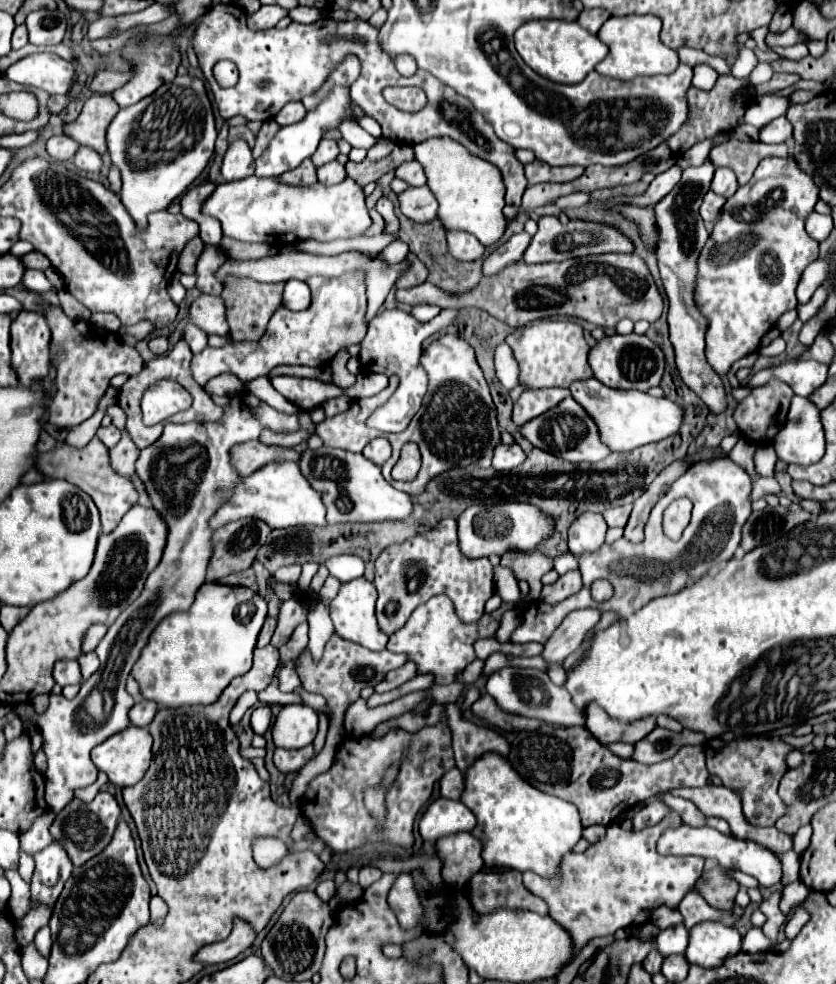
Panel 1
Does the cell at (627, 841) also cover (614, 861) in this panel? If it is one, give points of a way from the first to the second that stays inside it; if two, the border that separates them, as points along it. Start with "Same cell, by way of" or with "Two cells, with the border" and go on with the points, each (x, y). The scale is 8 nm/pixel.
Same cell, by way of (619, 851)

